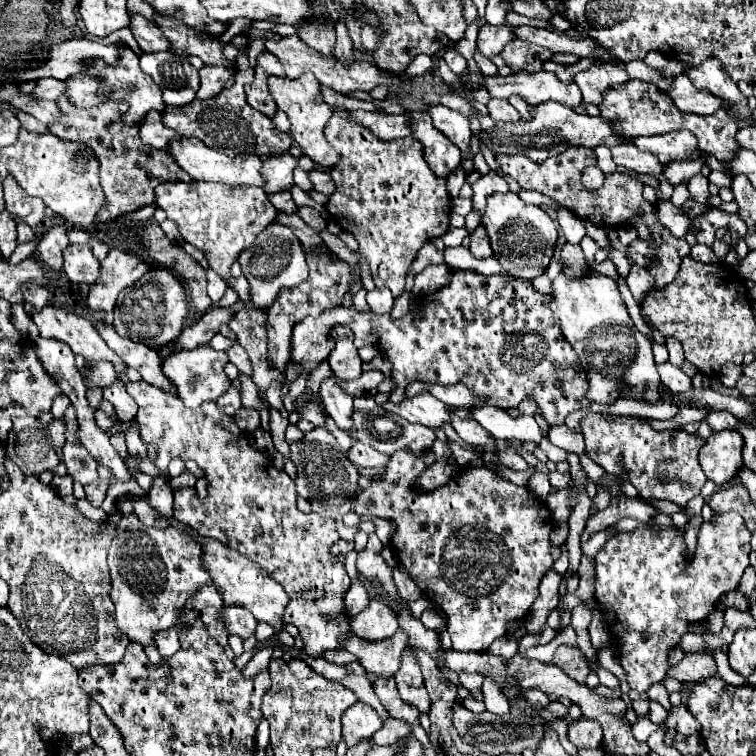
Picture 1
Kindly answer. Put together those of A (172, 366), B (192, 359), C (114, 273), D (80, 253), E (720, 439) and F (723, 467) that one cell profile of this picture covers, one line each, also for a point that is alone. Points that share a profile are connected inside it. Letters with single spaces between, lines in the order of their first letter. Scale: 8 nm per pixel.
A B
C
D
E F

